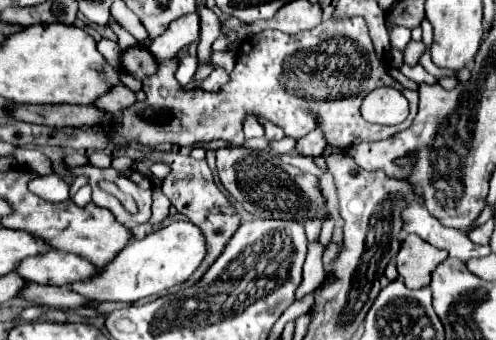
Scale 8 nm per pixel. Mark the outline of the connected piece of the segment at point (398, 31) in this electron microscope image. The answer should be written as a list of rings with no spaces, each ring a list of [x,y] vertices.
[[[384,16],[384,22],[386,22],[388,34],[390,34],[390,46],[398,48],[398,50],[404,50],[404,46],[410,42],[410,30],[406,30],[402,26],[392,26],[388,22],[388,16]]]

